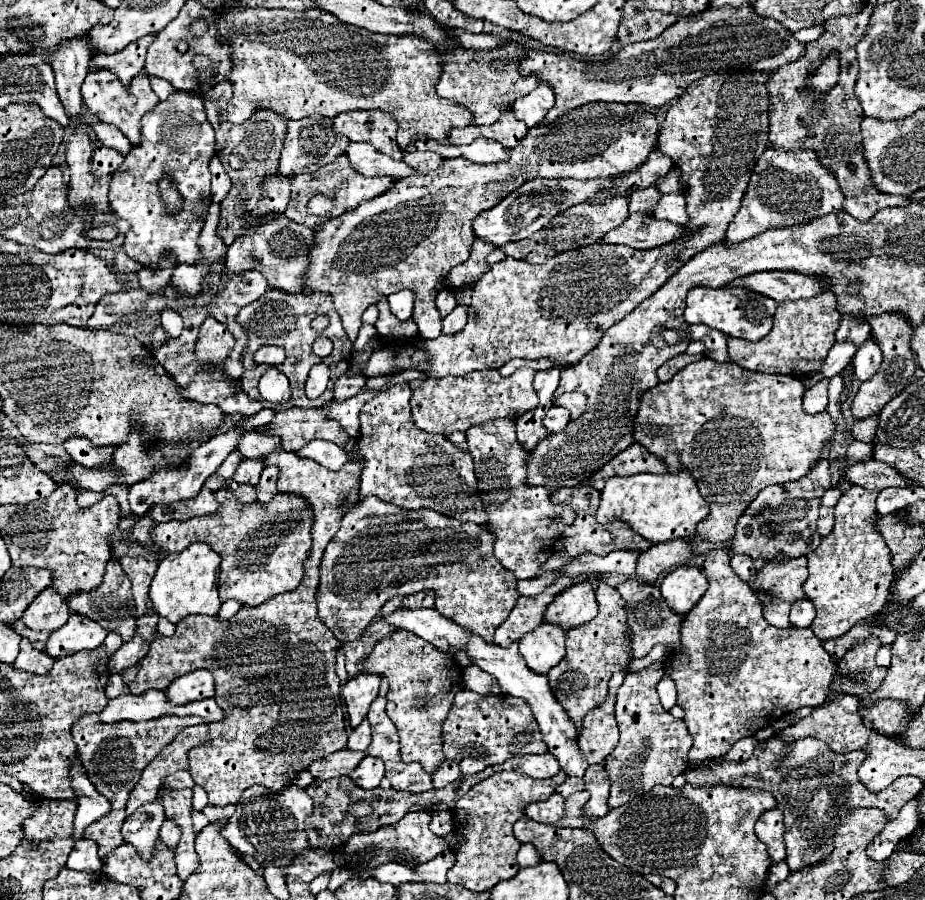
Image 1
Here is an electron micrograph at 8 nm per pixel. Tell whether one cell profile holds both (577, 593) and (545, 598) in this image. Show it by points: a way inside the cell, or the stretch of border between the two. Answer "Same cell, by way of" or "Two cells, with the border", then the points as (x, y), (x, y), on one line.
Two cells, with the border (544, 621), (546, 608), (552, 603), (554, 596), (561, 595), (567, 587), (575, 583), (589, 582), (592, 583), (595, 589)

